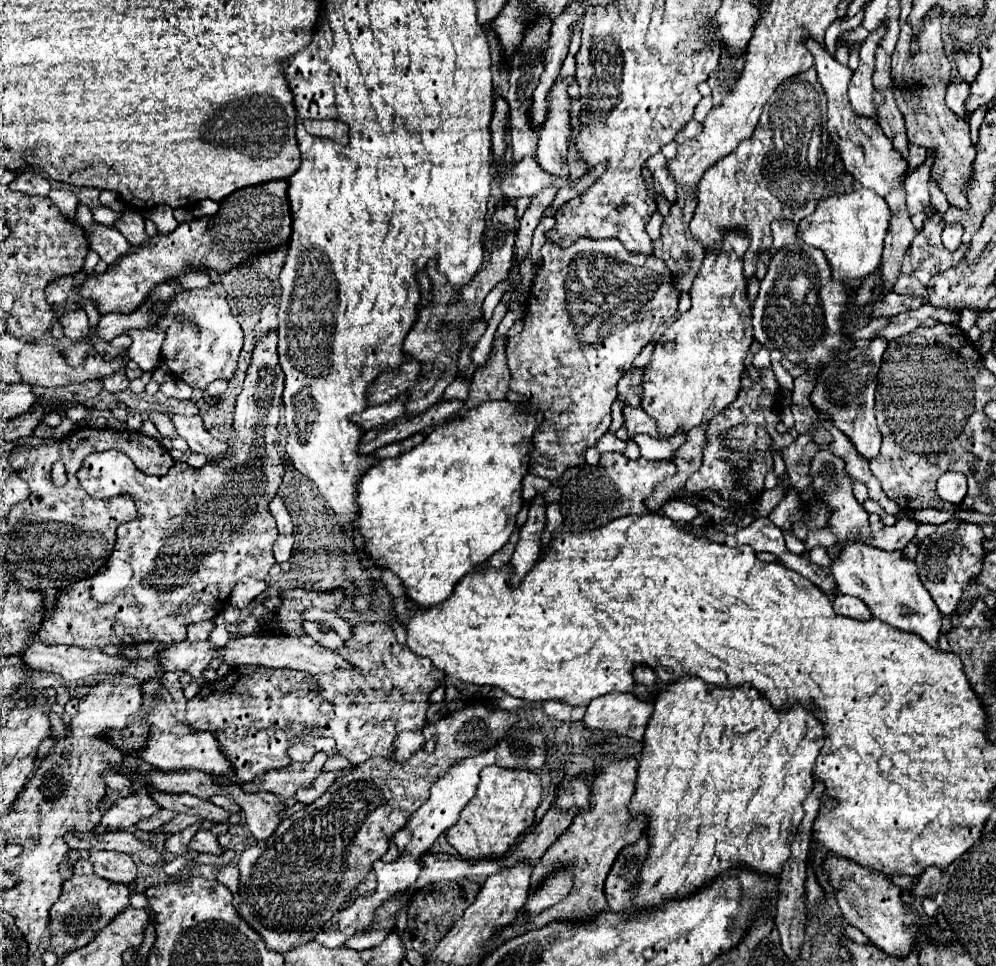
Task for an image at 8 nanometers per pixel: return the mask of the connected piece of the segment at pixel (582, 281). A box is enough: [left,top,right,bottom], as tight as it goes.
[506,238,680,486]

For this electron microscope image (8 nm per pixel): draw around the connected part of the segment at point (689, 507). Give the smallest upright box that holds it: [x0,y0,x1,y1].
[662,498,698,524]

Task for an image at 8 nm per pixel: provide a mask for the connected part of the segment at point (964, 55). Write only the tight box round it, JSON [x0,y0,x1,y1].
[954,52,980,82]

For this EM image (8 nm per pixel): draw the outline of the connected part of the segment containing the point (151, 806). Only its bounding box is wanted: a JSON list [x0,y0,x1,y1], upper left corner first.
[94,788,160,834]

